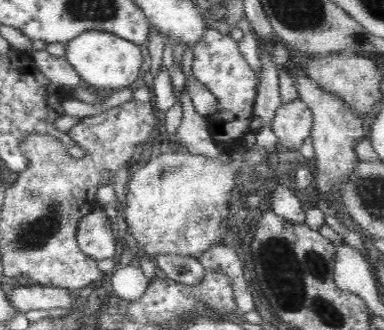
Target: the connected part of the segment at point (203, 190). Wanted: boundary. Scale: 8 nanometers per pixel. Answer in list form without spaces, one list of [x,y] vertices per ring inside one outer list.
[[[263,146],[245,148],[244,153],[223,156],[211,160],[206,156],[193,156],[192,154],[163,153],[141,165],[138,165],[129,182],[127,199],[127,222],[133,238],[139,242],[141,250],[155,256],[159,252],[169,254],[183,254],[183,256],[197,256],[214,244],[222,243],[225,228],[221,220],[229,216],[227,200],[231,200],[231,190],[235,188],[235,177],[240,170],[249,170],[262,162],[262,154],[269,154]]]

